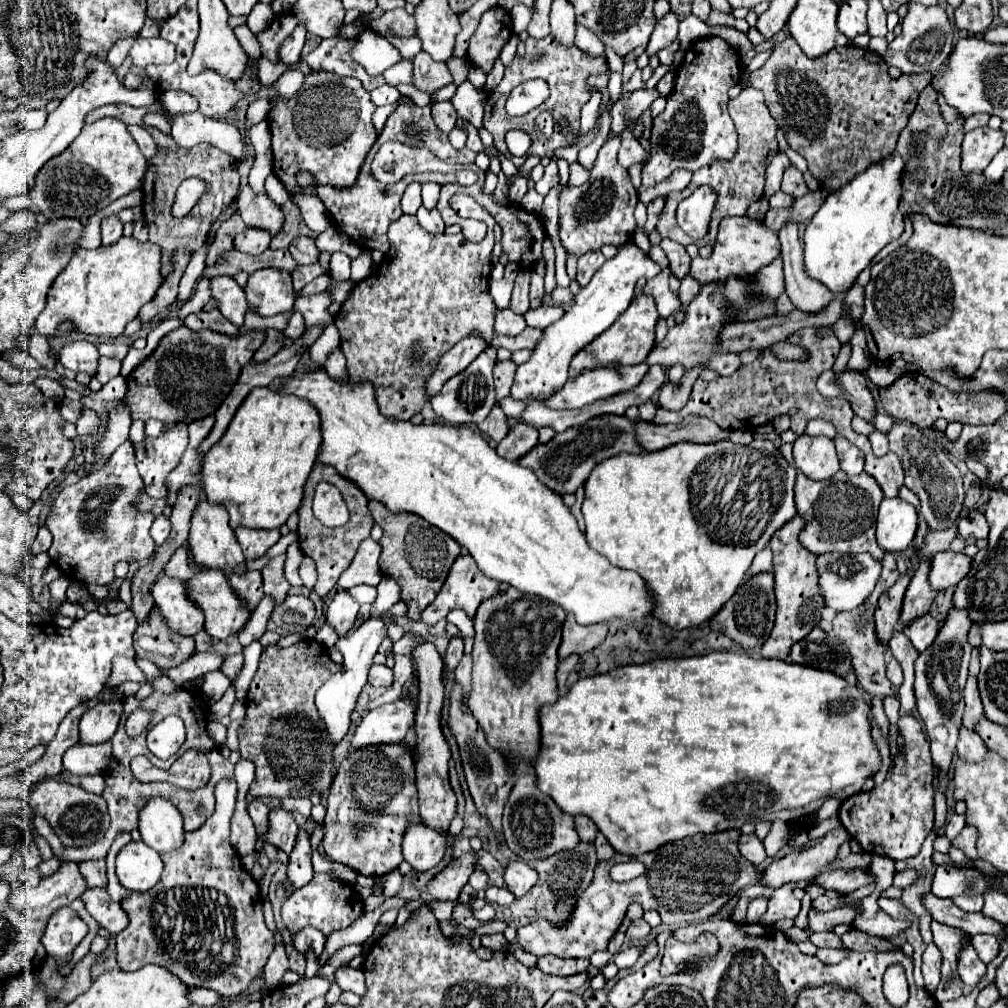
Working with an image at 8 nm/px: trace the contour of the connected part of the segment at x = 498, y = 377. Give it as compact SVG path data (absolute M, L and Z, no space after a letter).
M512 360L496 362L496 366L494 366L494 388L496 388L498 400L502 400L504 396L510 394L514 372L516 372L516 364Z

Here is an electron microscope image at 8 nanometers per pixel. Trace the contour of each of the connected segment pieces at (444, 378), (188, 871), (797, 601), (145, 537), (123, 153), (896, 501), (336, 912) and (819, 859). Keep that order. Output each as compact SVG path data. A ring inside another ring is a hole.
M464 338L464 342L458 342L452 350L448 350L436 370L432 372L432 376L428 376L426 380L426 396L432 398L434 394L438 394L442 390L442 386L456 374L460 374L462 370L466 370L470 366L470 362L474 362L478 358L480 352L484 352L486 346L484 342L480 342L480 338Z
M222 778L216 788L216 810L208 822L196 832L186 834L184 846L176 854L164 854L164 874L158 884L146 892L134 892L124 888L114 874L114 856L132 839L128 832L122 832L108 850L108 894L120 902L126 910L130 924L116 936L116 960L122 970L138 970L148 962L168 966L188 986L210 988L226 998L240 996L246 992L250 982L264 970L268 956L274 950L274 936L264 924L262 898L258 894L256 880L244 870L238 852L230 844L230 820L236 810L238 784L232 778Z
M792 518L792 522L788 522L788 526L782 526L770 542L772 554L774 554L774 594L776 594L776 622L774 622L774 630L768 638L768 642L764 642L762 646L762 656L764 658L788 658L792 644L796 644L798 640L802 640L822 618L822 610L826 608L822 590L820 590L820 574L816 568L816 554L812 554L810 550L806 550L800 544L800 532L804 530L804 518Z
M126 440L116 448L102 468L90 472L70 486L64 486L52 500L46 514L46 528L54 536L48 550L52 564L58 566L66 578L78 580L86 586L108 586L114 580L116 562L142 562L152 558L156 552L156 544L150 536L154 514L136 510L136 500L142 496L142 492L144 480L136 470L134 444Z
M100 118L100 122L86 124L76 142L40 170L36 186L28 194L22 194L18 206L22 206L20 210L36 206L46 218L50 218L50 214L60 214L86 220L114 200L142 188L146 168L148 160L130 136L128 126L116 118Z
M884 498L878 512L878 546L888 552L904 552L918 528L918 510L902 498Z
M314 874L312 882L294 890L292 896L286 898L286 902L282 906L282 920L284 920L286 928L294 934L300 928L312 926L312 928L322 930L328 936L334 930L342 930L342 928L350 926L356 918L362 916L362 910L364 910L362 896L354 890L352 884L334 882L326 874Z
M844 828L832 830L820 838L814 846L804 850L794 850L780 860L774 860L764 870L766 886L778 888L788 882L808 880L816 874L816 870L826 868L828 864L838 860L838 848L842 842L848 840L848 832Z

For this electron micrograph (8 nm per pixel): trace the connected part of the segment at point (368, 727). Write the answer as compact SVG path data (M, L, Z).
M404 696L370 710L358 724L350 746L402 742L406 732L414 726L416 708L418 704L410 696Z

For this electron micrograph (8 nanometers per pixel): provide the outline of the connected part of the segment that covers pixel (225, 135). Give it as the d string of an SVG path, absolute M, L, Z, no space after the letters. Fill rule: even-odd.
M200 112L180 114L172 118L172 138L182 148L192 148L200 142L210 142L220 150L228 150L230 156L242 158L242 136L236 126L208 118Z

